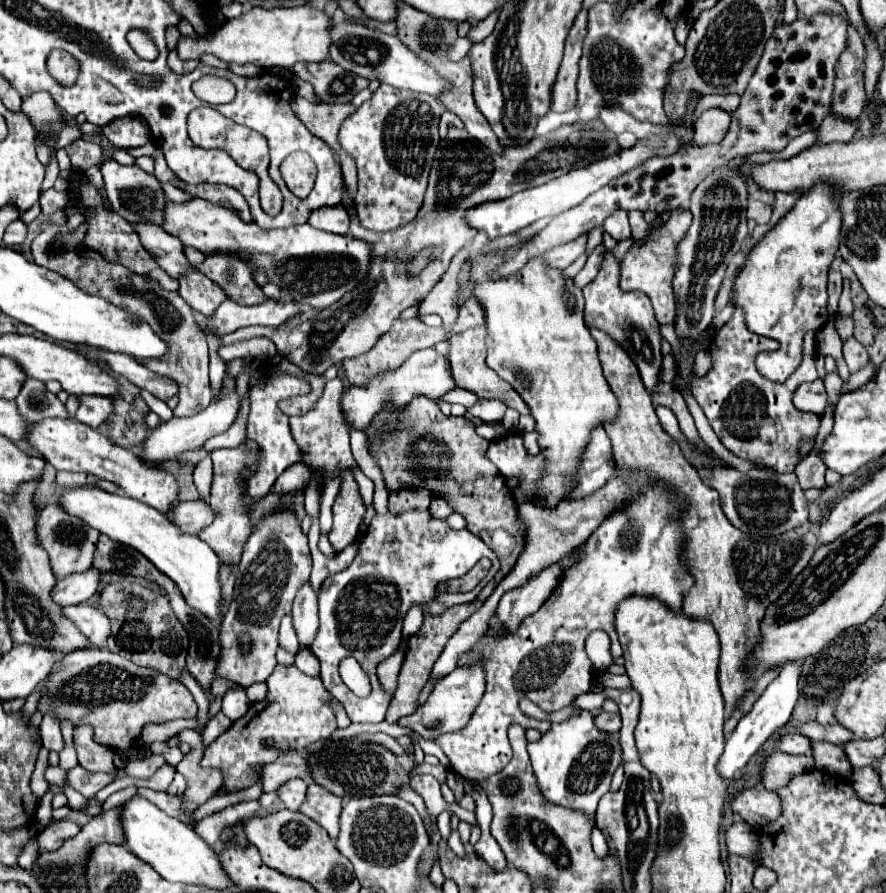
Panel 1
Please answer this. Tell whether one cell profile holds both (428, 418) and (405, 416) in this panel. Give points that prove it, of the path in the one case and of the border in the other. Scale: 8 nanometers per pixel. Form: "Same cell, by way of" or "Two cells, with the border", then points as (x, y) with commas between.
Same cell, by way of (416, 422)

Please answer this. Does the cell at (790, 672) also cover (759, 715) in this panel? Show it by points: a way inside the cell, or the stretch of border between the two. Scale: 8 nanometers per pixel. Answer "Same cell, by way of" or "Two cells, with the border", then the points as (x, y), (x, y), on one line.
Same cell, by way of (762, 716)

